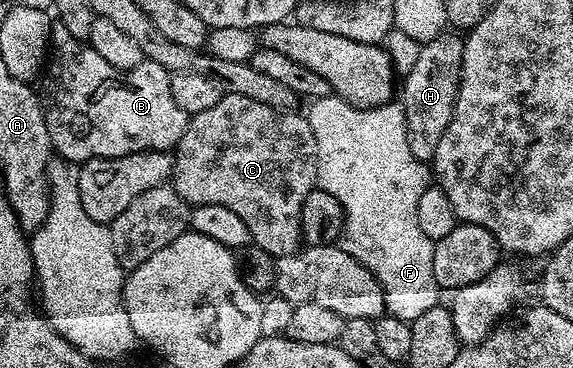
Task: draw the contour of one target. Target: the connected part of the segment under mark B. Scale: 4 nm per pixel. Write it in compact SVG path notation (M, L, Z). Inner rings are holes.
M58 19L51 22L50 44L45 72L41 77L41 100L52 150L62 160L82 163L98 157L120 157L149 151L165 153L179 144L181 135L185 135L189 115L177 107L171 94L171 73L165 67L146 59L132 69L113 67L105 63L105 59L101 59L90 44L73 39Z

